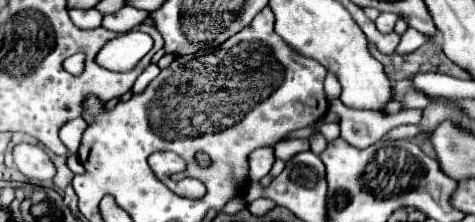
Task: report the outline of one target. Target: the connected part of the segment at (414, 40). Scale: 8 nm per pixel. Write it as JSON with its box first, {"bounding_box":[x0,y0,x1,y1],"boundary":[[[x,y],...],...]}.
{"bounding_box":[397,28,429,54],"boundary":[[[409,28],[409,30],[403,34],[401,42],[399,42],[397,54],[409,54],[409,52],[421,48],[421,46],[427,44],[427,42],[429,42],[429,38],[427,38],[425,34],[419,34],[415,28]]]}

